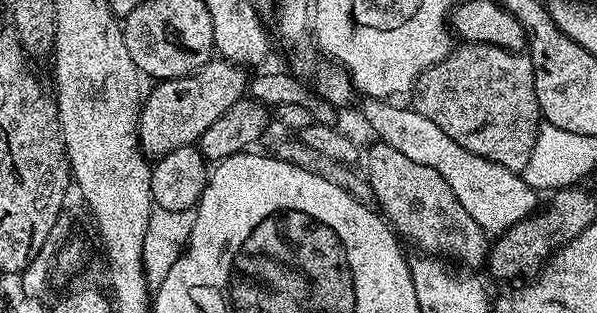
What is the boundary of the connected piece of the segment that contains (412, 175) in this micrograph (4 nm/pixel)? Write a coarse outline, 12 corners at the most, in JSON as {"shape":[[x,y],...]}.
{"shape":[[374,142],[364,179],[422,254],[470,270],[488,234],[428,166]]}

